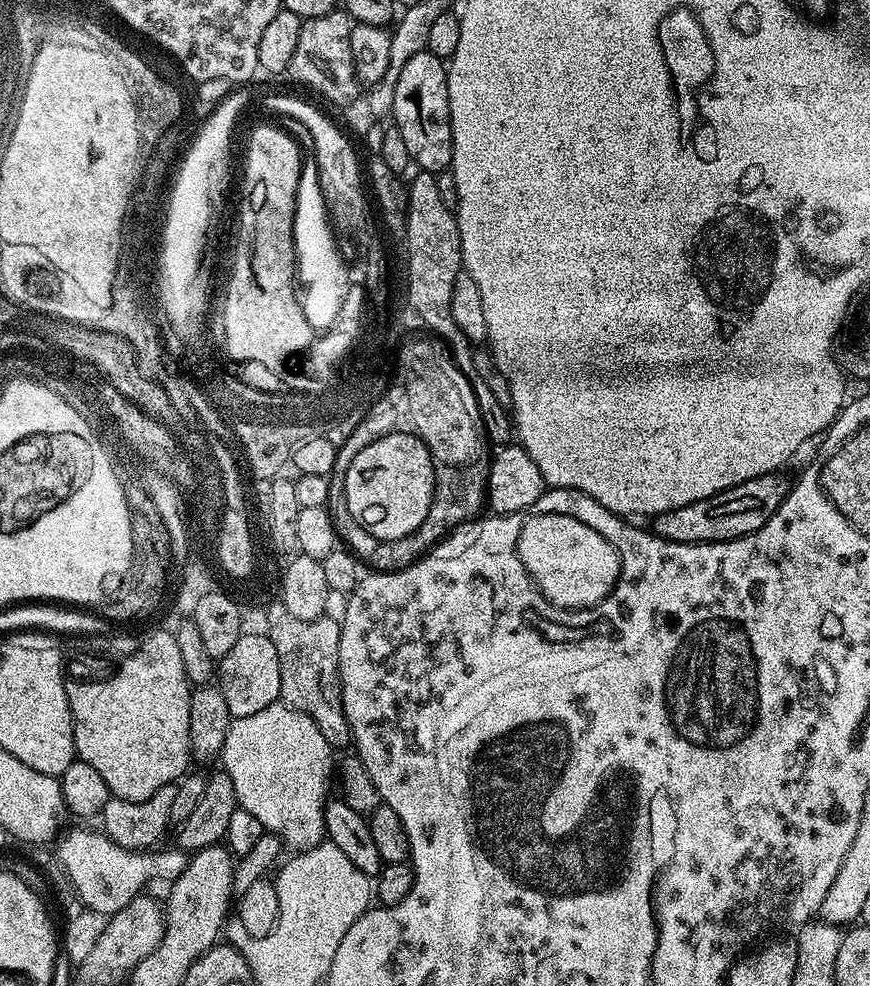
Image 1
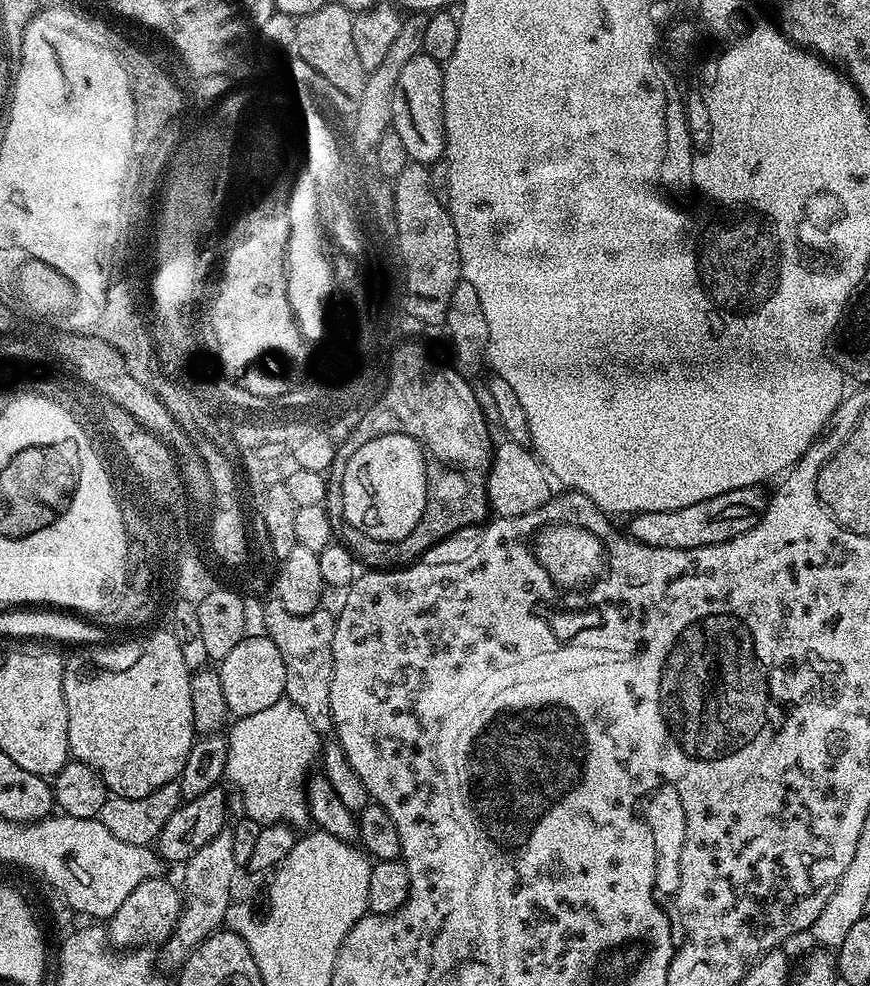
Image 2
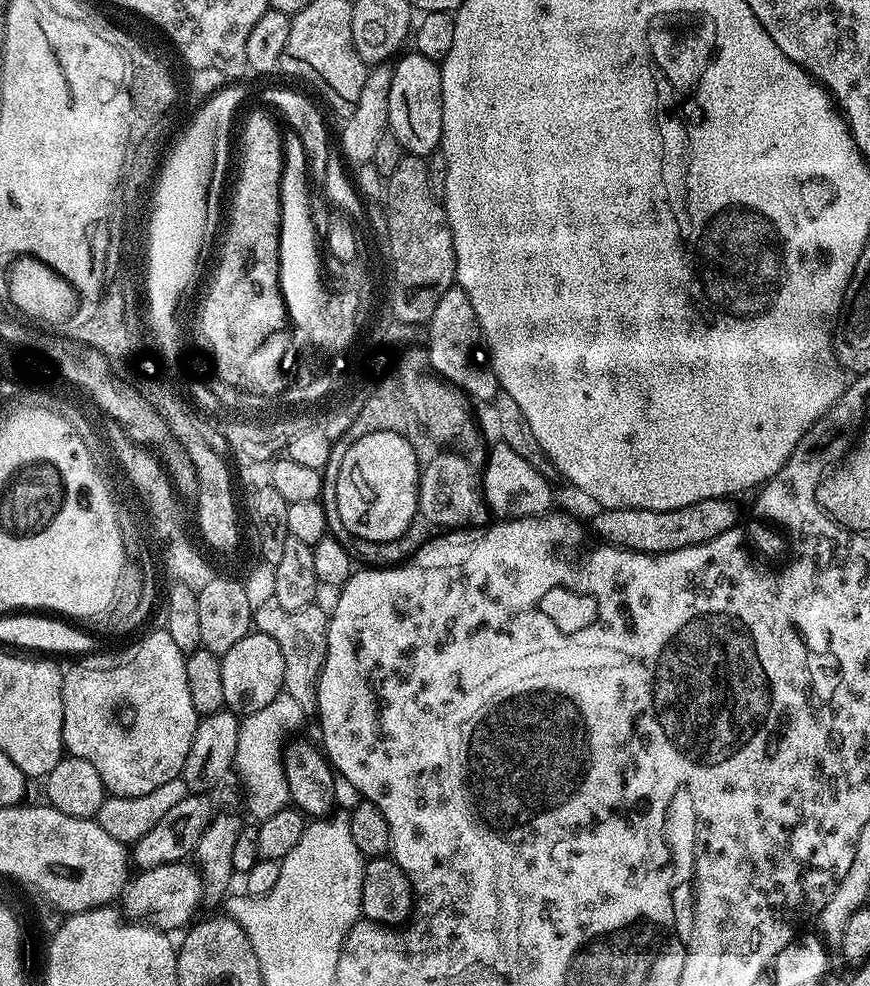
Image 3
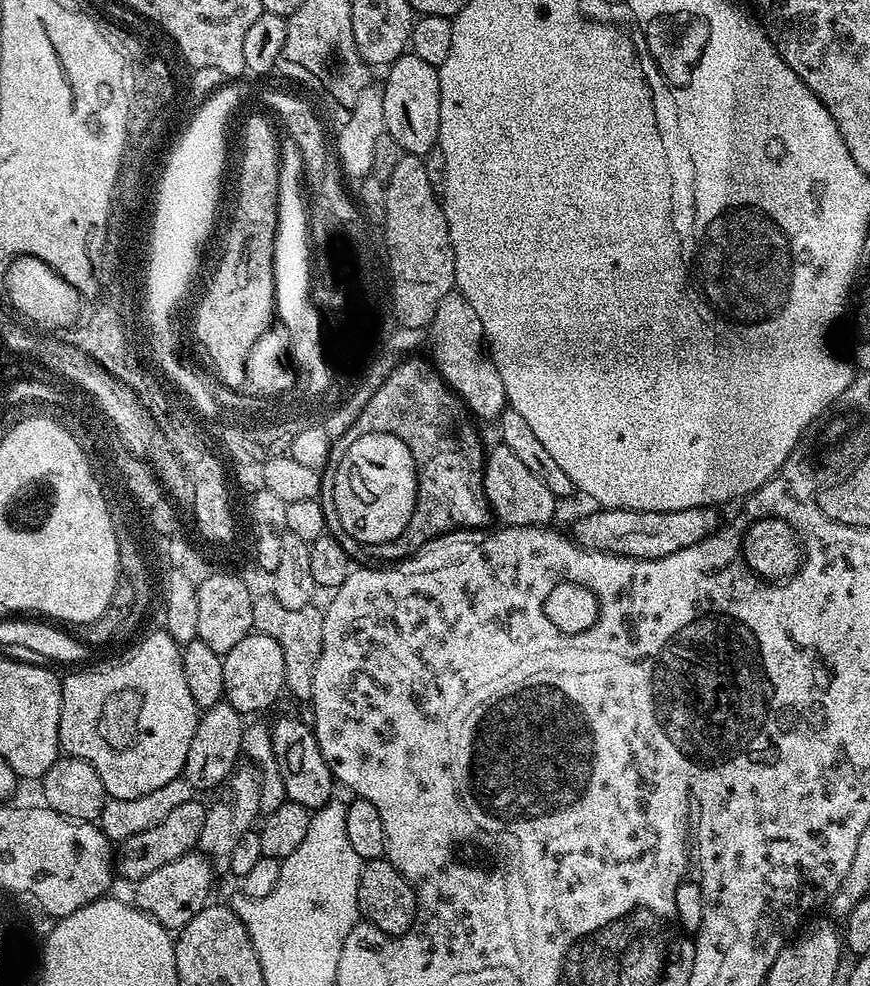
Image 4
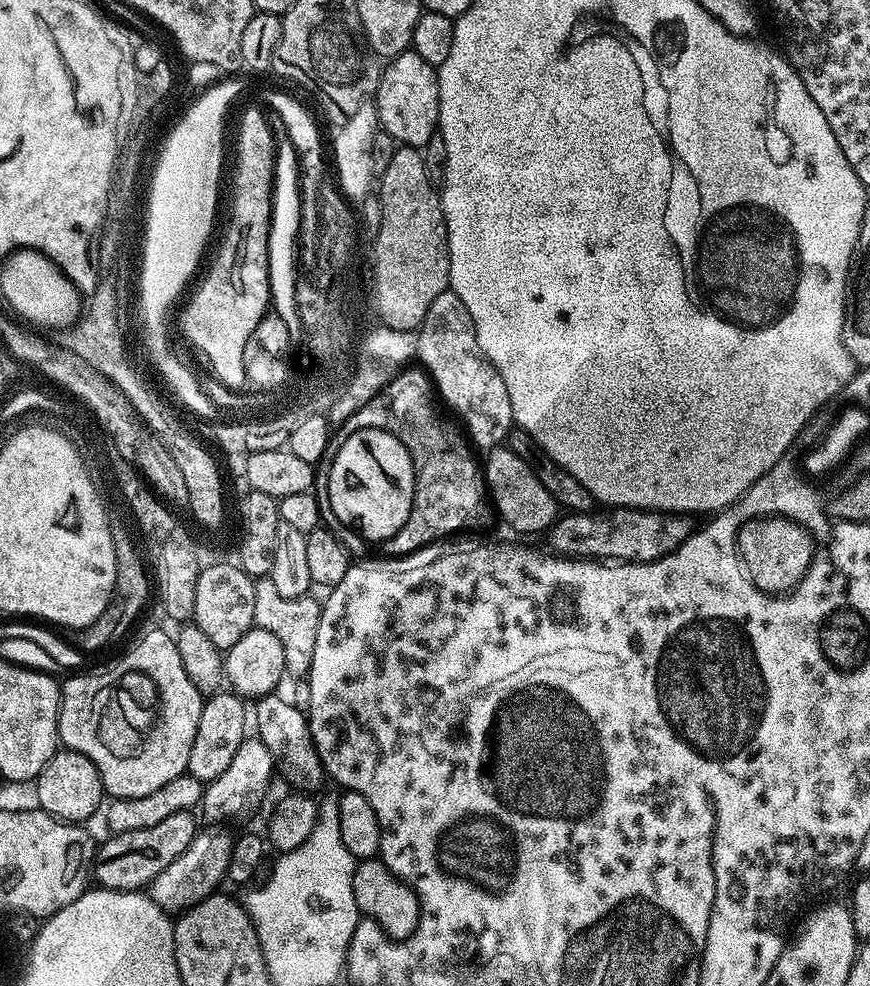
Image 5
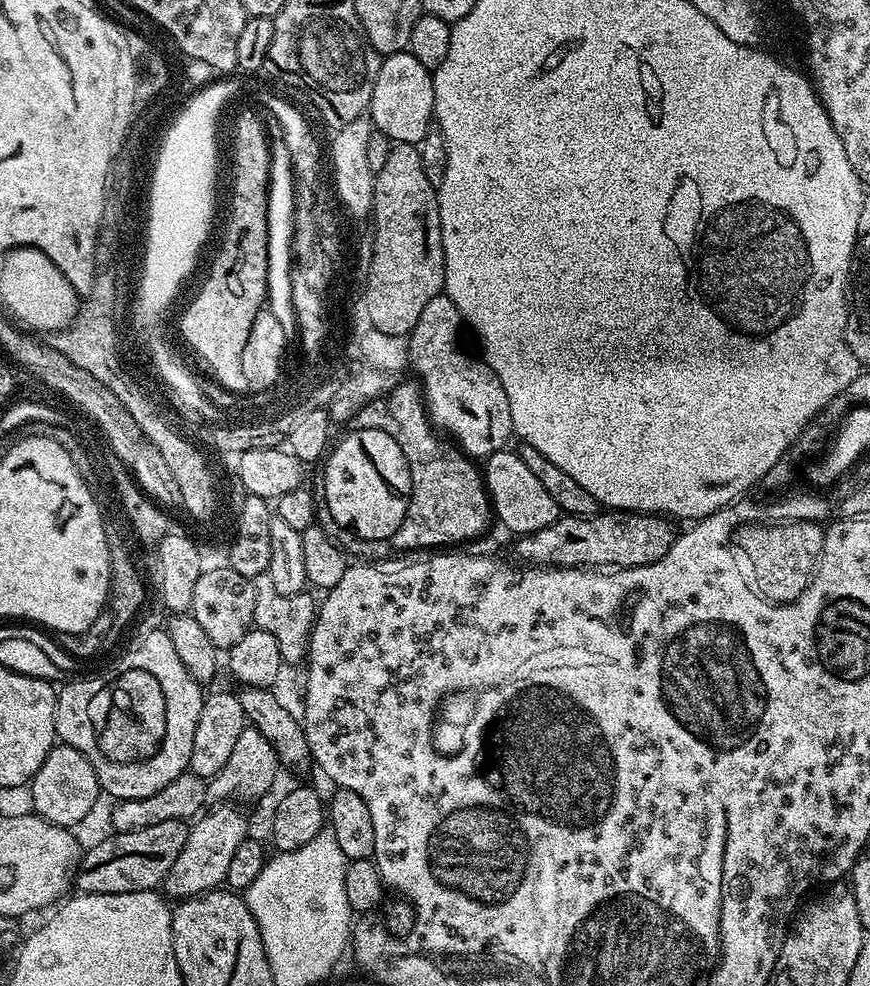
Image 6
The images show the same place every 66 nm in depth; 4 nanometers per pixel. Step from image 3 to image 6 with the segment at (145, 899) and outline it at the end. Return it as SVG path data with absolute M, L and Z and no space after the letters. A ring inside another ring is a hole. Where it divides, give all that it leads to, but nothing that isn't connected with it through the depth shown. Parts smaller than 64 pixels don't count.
M218 806L212 813L201 815L188 829L186 846L178 854L178 862L170 866L168 876L162 888L176 898L191 898L204 892L219 889L226 881L226 870L230 870L230 861L234 859L234 850L249 839L248 820L236 806Z

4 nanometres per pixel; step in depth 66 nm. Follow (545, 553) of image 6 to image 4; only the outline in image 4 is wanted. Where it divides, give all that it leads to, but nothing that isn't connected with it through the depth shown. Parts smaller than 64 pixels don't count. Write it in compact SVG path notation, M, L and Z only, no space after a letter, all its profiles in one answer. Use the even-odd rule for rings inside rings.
M690 506L690 510L666 510L665 512L639 512L625 508L600 508L580 516L571 535L575 543L585 550L613 552L616 556L633 556L639 560L666 558L686 546L694 546L715 534L722 521L715 507Z

